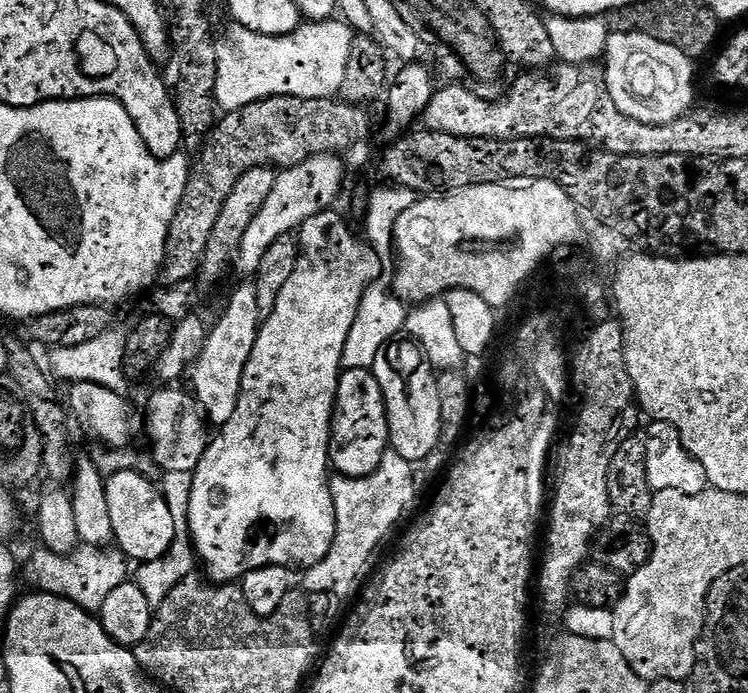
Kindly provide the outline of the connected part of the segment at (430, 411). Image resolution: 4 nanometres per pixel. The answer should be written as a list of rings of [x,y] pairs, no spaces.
[[[400,338],[382,349],[370,370],[378,378],[378,386],[382,386],[391,451],[413,462],[426,459],[435,448],[441,447],[442,406],[438,402],[437,369],[415,340]]]

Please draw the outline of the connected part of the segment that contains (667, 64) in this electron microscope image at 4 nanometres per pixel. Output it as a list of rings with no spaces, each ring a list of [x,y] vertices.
[[[612,32],[608,37],[606,55],[603,57],[602,75],[614,98],[614,106],[630,118],[647,124],[669,124],[687,112],[693,111],[692,99],[696,96],[696,72],[692,69],[693,57],[653,36],[637,32]]]

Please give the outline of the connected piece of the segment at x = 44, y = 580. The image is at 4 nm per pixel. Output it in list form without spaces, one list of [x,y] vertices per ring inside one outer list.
[[[43,546],[37,549],[28,560],[28,580],[33,584],[31,587],[37,592],[49,592],[66,598],[93,614],[99,613],[107,596],[113,590],[118,590],[118,586],[126,583],[130,576],[130,564],[125,555],[108,546],[79,546],[66,554],[54,553]]]

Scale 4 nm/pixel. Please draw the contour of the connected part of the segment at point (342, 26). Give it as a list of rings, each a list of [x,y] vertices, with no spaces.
[[[340,18],[305,21],[293,33],[270,36],[255,33],[240,24],[231,25],[225,40],[217,45],[217,105],[226,112],[242,109],[268,97],[334,98],[346,78],[346,65],[355,29]]]

